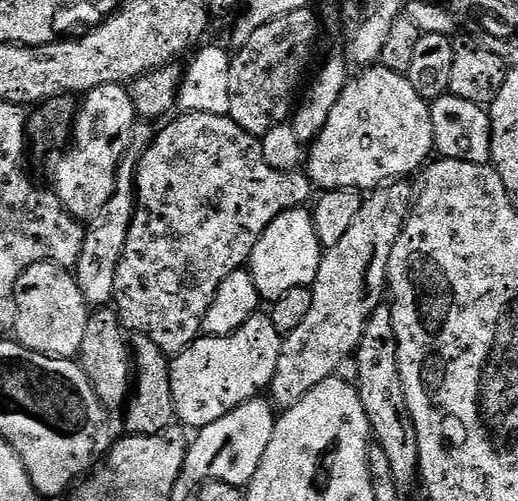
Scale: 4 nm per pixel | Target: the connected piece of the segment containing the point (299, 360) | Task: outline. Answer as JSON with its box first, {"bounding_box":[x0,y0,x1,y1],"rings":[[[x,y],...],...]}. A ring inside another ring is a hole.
{"bounding_box":[268,181,412,412],"rings":[[[391,181],[375,187],[362,200],[360,214],[337,245],[325,248],[316,281],[312,284],[312,305],[304,321],[284,335],[276,373],[268,398],[279,412],[296,405],[320,381],[335,378],[346,358],[357,352],[366,322],[383,302],[388,291],[386,270],[392,249],[410,216],[412,191],[406,181]]]}

